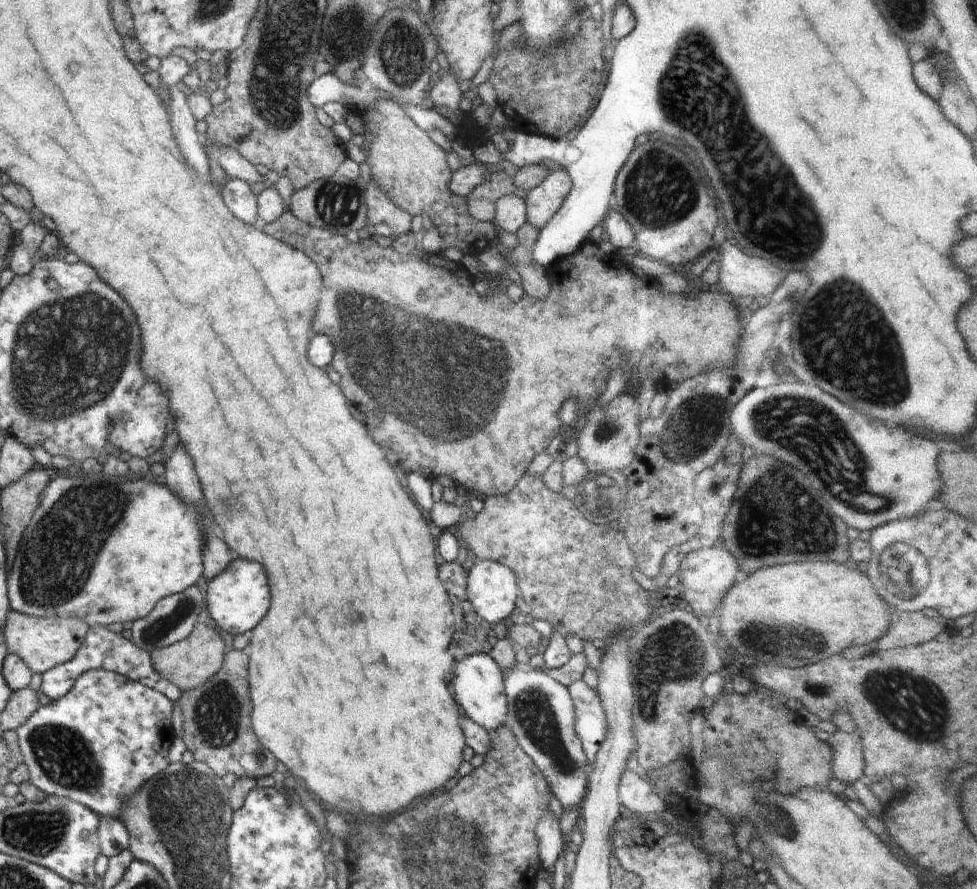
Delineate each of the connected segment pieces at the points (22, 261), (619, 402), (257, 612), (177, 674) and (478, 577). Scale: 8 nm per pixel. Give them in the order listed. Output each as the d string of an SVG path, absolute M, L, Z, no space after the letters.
M32 220L19 232L20 239L15 241L8 267L16 275L28 274L36 259L41 257L40 248L49 228L44 228Z
M618 396L606 408L592 408L584 428L577 439L577 456L586 465L588 472L604 473L609 470L622 472L635 457L635 450L639 443L638 402L632 396Z
M242 558L231 560L228 566L209 582L205 602L210 618L218 628L234 636L253 630L270 606L270 588L262 566Z
M197 622L192 632L185 639L158 651L153 650L151 661L154 670L164 680L176 685L181 692L192 691L202 687L221 670L225 660L224 650L226 650L226 644L218 636L218 632L214 632L211 627L208 628L204 623Z
M476 560L467 572L467 599L489 624L502 622L520 596L514 571L491 560Z

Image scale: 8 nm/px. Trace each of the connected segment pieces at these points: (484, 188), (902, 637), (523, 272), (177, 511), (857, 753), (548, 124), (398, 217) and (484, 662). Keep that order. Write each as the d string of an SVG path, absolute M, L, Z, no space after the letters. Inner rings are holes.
M486 166L486 178L467 196L468 212L479 221L494 222L495 204L503 196L519 193L511 176L504 172L491 173Z
M921 611L905 613L895 619L885 636L877 640L873 652L920 645L935 639L940 631L948 629L948 620L936 616L929 618Z
M526 221L518 230L518 244L511 250L511 257L521 276L523 290L530 296L544 298L549 294L549 277L546 268L533 261L533 248L539 232Z
M58 476L53 483L50 483L48 487L45 488L42 499L40 500L40 506L38 506L36 510L36 514L33 515L29 526L25 528L24 536L22 539L22 552L18 552L18 560L16 560L13 564L13 567L9 569L8 572L8 597L9 597L9 608L15 610L19 613L24 613L26 615L35 616L35 617L58 617L58 618L75 618L80 620L86 620L86 624L92 627L93 625L104 625L109 628L119 628L121 624L124 622L134 622L136 619L144 619L146 615L152 612L153 608L157 606L158 602L162 599L172 596L173 594L185 591L188 586L192 586L196 584L196 580L202 576L202 527L203 527L203 518L199 514L199 511L192 506L188 506L186 502L182 504L182 500L178 500L178 496L174 496L170 489L165 485L154 484L154 482L146 482L146 480L132 480L132 482L128 482L128 480L122 480L122 478L118 478L116 482L114 480L108 480L108 482L104 482L104 480L100 480L100 478L64 478L64 476Z
M837 730L828 737L833 750L833 776L850 785L864 775L863 748L858 731L848 734Z
M520 20L504 27L499 34L498 56L487 80L493 85L499 102L498 114L503 115L513 126L514 130L522 130L555 139L571 138L586 119L596 102L595 96L601 92L599 86L604 72L605 59L602 58L602 49L610 42L602 38L597 39L584 36L582 32L577 35L568 34L551 47L535 49L527 45L523 37L523 26Z
M373 181L365 190L367 204L367 224L376 226L378 223L386 223L392 234L396 236L410 231L412 217L403 211L387 194Z
M474 653L455 661L452 670L452 693L462 714L470 717L487 731L505 722L507 698L504 692L503 671L486 653Z

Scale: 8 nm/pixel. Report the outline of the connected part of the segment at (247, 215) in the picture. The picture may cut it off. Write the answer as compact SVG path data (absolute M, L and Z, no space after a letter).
M226 179L223 183L225 202L230 210L246 224L258 225L257 191L242 179Z

